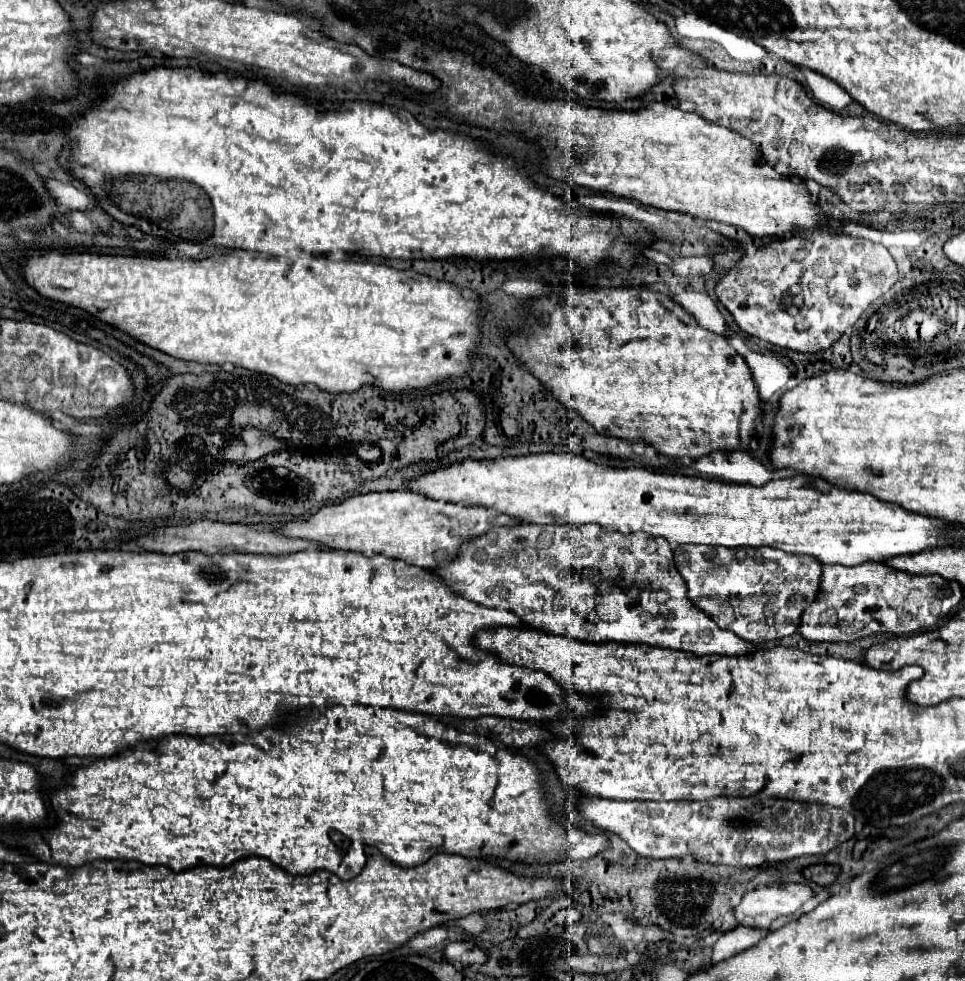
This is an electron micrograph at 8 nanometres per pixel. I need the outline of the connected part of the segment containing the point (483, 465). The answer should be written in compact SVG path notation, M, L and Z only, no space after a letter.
M527 454L527 456L499 456L495 460L463 460L451 466L425 472L411 478L405 490L423 494L425 498L455 504L487 506L521 520L523 524L599 524L603 530L617 530L621 534L645 532L663 536L677 544L711 544L711 546L771 546L789 554L811 554L823 564L863 564L869 560L887 560L893 556L915 554L929 546L943 546L943 532L949 524L911 514L895 504L877 500L871 494L839 490L825 480L809 476L791 476L771 480L763 486L727 484L699 476L679 476L649 472L645 468L611 468L595 464L577 454Z

